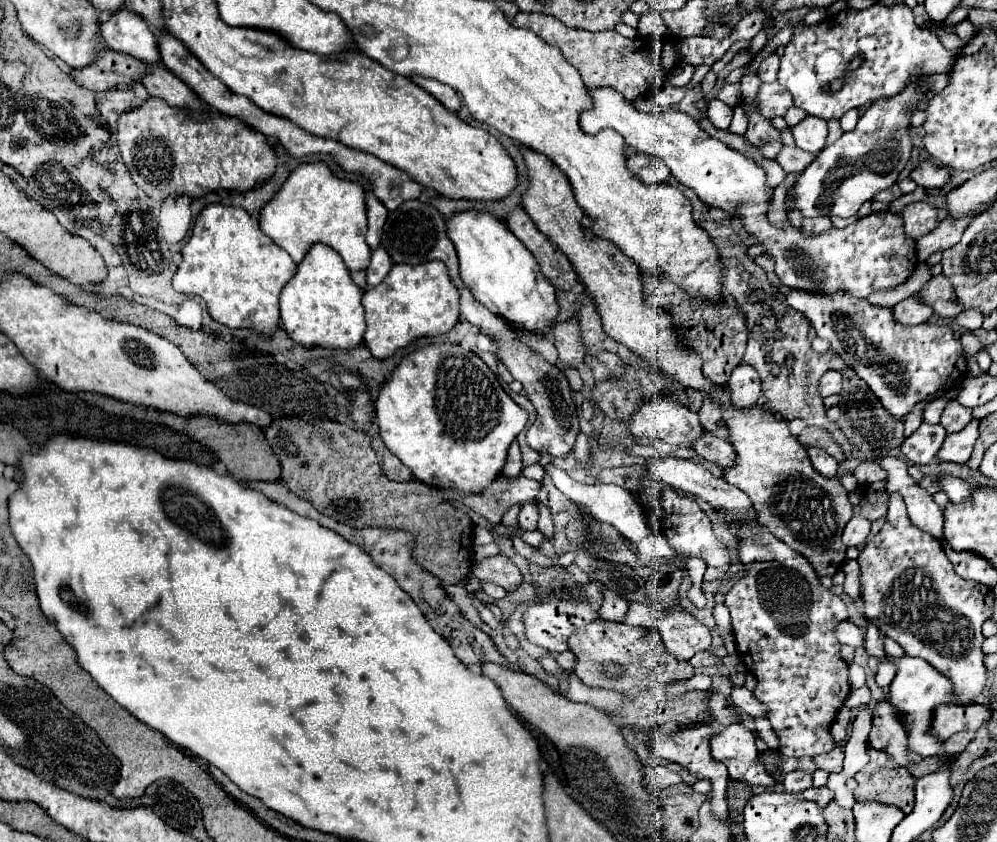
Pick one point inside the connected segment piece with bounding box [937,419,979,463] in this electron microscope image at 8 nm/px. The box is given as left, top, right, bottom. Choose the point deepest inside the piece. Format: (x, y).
(957, 448)

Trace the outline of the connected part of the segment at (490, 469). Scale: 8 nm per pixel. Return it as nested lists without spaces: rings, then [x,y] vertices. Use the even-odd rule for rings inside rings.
[[[451,343],[425,345],[405,357],[395,369],[391,381],[381,389],[375,401],[375,415],[385,447],[411,469],[417,481],[431,487],[453,489],[461,495],[483,493],[483,489],[501,475],[509,445],[527,425],[527,411],[503,391],[483,359],[461,349],[461,345]]]

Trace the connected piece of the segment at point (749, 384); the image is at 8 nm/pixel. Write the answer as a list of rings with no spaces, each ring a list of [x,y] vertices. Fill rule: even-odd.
[[[741,363],[731,375],[727,383],[727,391],[729,391],[729,401],[735,409],[755,407],[761,395],[761,381],[757,371],[751,365]]]

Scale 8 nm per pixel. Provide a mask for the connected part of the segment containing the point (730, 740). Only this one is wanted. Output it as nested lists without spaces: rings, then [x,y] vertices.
[[[729,725],[727,731],[711,739],[713,757],[727,765],[729,777],[733,781],[743,781],[747,785],[775,787],[777,781],[765,771],[759,761],[759,751],[755,749],[755,735],[745,725]]]

